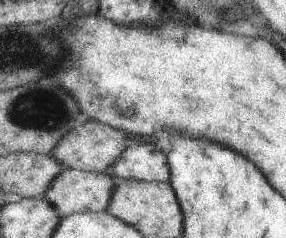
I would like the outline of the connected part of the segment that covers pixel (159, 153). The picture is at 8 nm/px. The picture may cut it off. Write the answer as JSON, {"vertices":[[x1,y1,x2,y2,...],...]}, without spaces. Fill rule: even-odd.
{"vertices":[[133,143,129,150,117,161,113,167,113,171,117,179,121,180,138,180,147,182,170,182,172,180,172,170,167,161,167,152,161,147,155,147,154,143,137,145,133,147]]}

